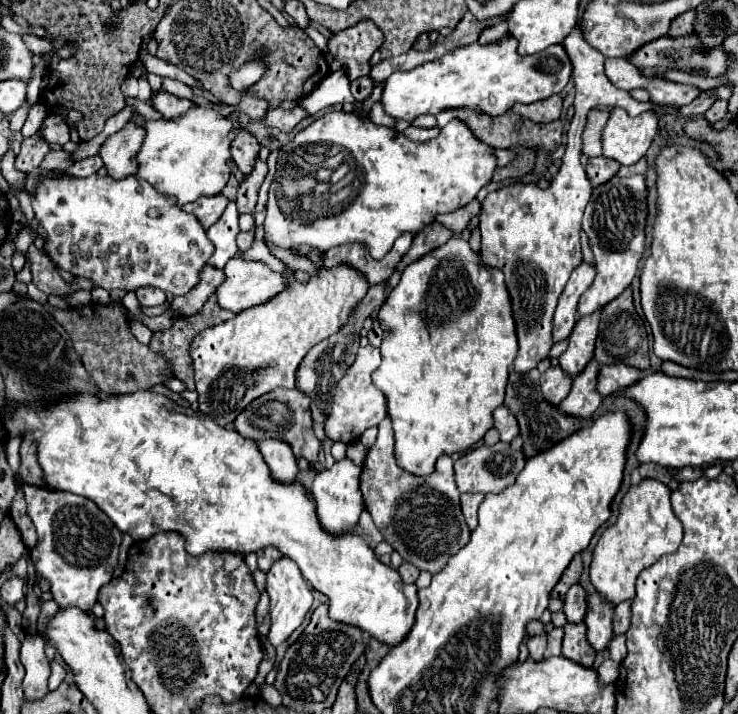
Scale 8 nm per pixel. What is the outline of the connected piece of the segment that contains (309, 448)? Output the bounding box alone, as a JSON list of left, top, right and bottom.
[235,389,321,463]

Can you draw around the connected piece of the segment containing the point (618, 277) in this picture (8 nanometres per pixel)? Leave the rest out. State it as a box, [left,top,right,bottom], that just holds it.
[579,175,647,315]

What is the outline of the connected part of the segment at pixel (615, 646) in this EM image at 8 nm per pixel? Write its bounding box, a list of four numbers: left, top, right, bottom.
[609,635,627,663]

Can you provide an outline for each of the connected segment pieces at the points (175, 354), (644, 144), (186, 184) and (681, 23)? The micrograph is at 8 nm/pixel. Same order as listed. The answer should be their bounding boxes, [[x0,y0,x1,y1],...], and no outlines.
[[149,297,233,391],[603,109,659,165],[131,107,239,205],[669,11,695,35]]

